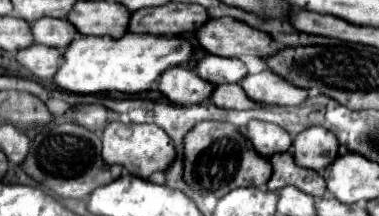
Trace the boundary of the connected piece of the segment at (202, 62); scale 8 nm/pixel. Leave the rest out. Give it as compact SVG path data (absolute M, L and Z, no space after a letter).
M206 54L196 62L194 72L212 84L224 84L224 82L238 82L246 76L246 66L238 58L224 58L224 56L214 56Z

